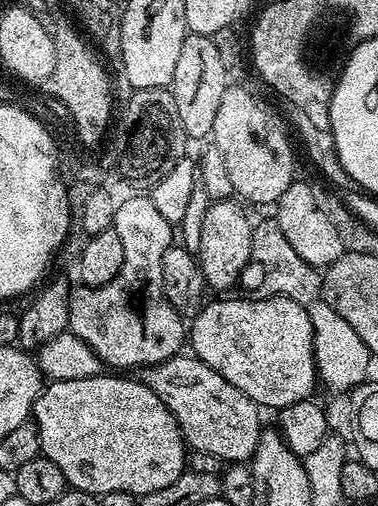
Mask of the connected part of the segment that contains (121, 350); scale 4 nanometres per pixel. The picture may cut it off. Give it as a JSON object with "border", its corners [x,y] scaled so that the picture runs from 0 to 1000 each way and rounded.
{"border":[[[386,383],[315,393],[299,449],[328,478],[328,526],[296,557],[265,569],[193,571],[183,654],[230,678],[272,721],[294,719],[302,731],[368,731],[474,702],[497,672],[487,628],[450,603],[429,571],[429,512],[463,480],[466,451],[402,407]]]}

